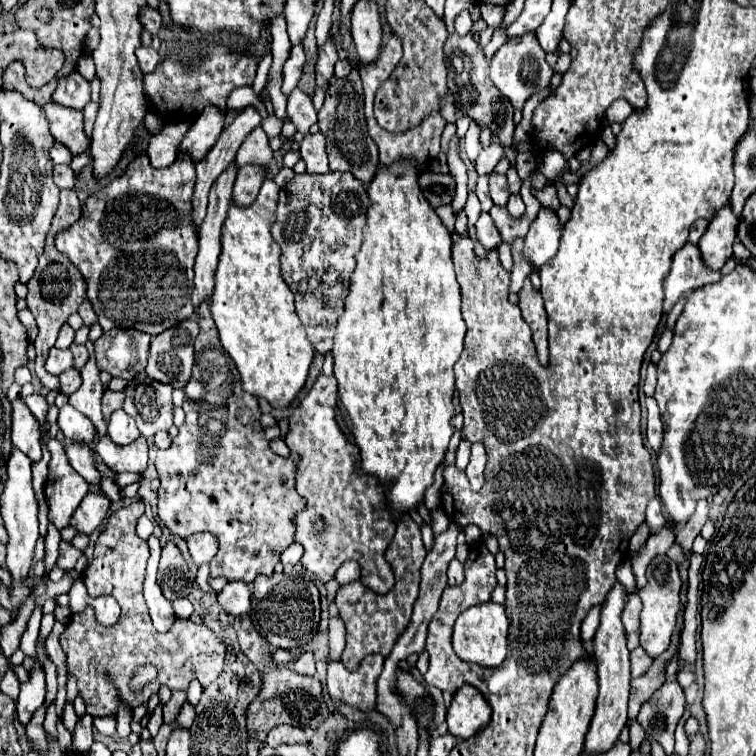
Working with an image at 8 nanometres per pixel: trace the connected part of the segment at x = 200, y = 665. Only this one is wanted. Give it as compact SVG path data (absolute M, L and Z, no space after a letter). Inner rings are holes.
M134 501L126 507L116 509L110 515L106 529L100 533L96 541L94 559L82 575L82 581L90 597L112 595L120 603L122 607L120 621L112 627L102 627L96 621L94 611L90 607L90 611L74 615L72 623L68 623L66 631L60 635L60 645L66 653L68 673L80 677L80 693L86 703L86 711L92 717L116 713L116 705L118 705L116 693L104 681L104 673L110 673L114 677L120 689L120 697L132 707L138 707L140 703L148 701L150 695L160 689L160 685L186 691L192 679L192 673L198 673L202 687L206 687L218 677L224 663L226 645L220 643L208 627L188 619L176 619L172 629L166 633L158 633L152 627L148 607L142 597L146 561L150 557L150 551L148 551L148 545L136 535L136 521L140 519L142 513L144 513L144 503ZM144 665L154 665L158 669L158 679L154 679L152 683L146 683L142 693L136 693L130 689L130 683L132 683L132 677L138 673L138 669Z

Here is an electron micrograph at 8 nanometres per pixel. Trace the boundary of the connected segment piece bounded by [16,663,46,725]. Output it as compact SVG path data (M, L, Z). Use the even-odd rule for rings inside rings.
M34 663L34 673L30 675L30 681L20 685L20 695L16 699L16 711L22 725L26 725L32 717L32 713L44 703L46 687L44 687L44 671L38 663Z

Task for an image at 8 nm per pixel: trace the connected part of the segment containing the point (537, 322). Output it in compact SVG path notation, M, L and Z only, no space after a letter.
M530 277L524 281L518 291L518 307L522 311L524 321L532 329L532 341L538 351L538 359L542 363L548 361L548 329L546 329L546 309L540 291L532 285Z

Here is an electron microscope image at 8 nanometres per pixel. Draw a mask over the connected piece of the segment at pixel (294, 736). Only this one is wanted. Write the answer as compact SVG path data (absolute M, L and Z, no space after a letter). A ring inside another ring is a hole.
M278 725L274 729L270 729L268 737L266 737L266 743L276 747L280 743L308 743L306 735L302 729L298 727L290 727L290 725Z

